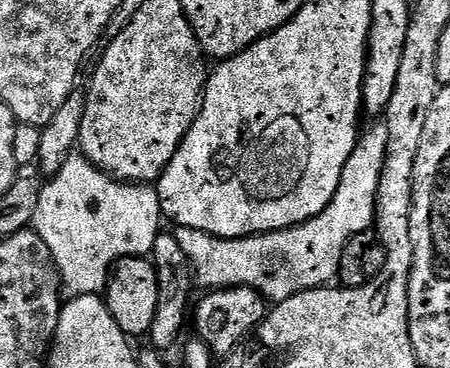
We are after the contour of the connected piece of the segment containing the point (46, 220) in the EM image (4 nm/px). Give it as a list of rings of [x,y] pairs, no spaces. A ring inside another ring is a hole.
[[[74,154],[42,187],[31,228],[39,234],[39,238],[43,238],[43,242],[47,242],[47,250],[51,250],[53,261],[57,264],[64,291],[74,297],[104,293],[113,265],[127,257],[150,255],[155,238],[161,233],[159,222],[162,223],[162,220],[156,187],[116,180],[108,172],[95,167],[83,154]]]

